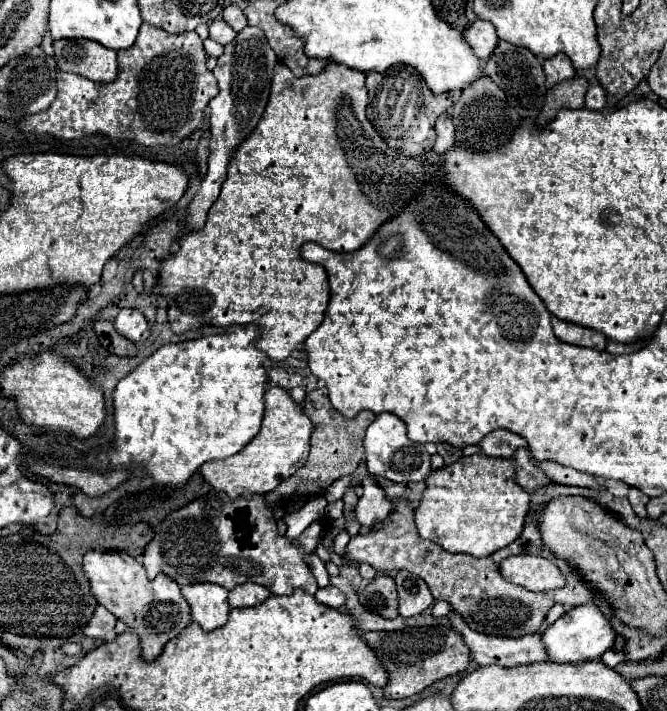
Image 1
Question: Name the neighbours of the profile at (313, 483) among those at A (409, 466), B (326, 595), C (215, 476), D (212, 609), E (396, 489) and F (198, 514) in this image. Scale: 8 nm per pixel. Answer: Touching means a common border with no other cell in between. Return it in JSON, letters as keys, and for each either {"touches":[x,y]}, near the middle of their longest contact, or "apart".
{"A":{"touches":[364,437]},"B":"apart","C":{"touches":[308,453]},"D":"apart","E":"apart","F":{"touches":[268,503]}}

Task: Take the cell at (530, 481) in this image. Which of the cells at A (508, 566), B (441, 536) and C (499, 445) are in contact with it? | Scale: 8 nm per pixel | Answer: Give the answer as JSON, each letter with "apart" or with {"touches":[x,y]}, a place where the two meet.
{"A":"apart","B":{"touches":[516,475]},"C":{"touches":[518,449]}}

